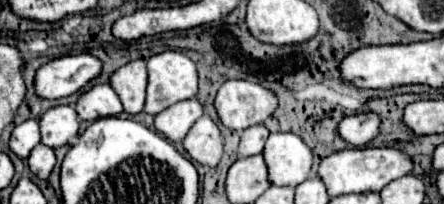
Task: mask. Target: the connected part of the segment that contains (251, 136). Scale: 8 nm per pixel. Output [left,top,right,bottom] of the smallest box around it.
[238,124,270,156]

